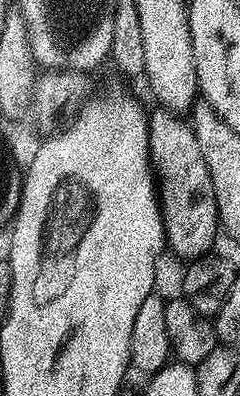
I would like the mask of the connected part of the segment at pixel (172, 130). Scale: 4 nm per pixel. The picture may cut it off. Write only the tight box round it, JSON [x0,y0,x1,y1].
[148,106,220,261]

